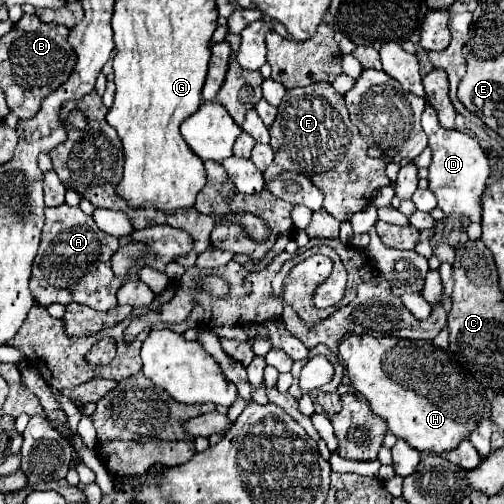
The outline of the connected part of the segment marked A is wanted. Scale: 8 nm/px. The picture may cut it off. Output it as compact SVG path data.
M58 205L46 207L46 225L34 269L30 277L30 291L42 307L52 303L82 303L98 311L110 311L116 303L116 291L124 285L124 279L114 277L110 269L110 255L126 243L124 237L112 237L96 227L94 219L80 207Z

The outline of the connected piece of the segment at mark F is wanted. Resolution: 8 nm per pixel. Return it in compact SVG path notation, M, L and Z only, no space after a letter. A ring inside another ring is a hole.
M330 83L288 89L278 105L270 135L270 147L276 151L276 157L264 173L264 181L270 183L284 171L306 175L324 193L324 209L338 221L346 221L354 213L366 209L370 197L378 189L390 185L384 171L386 165L380 159L368 157L368 143L350 121L344 97Z

